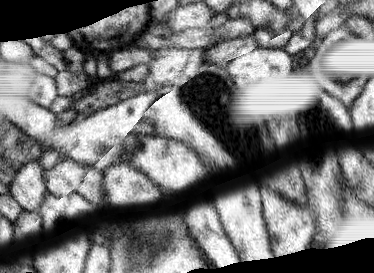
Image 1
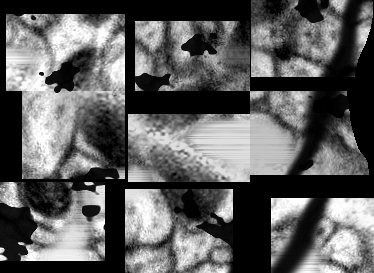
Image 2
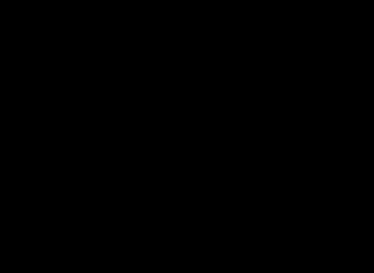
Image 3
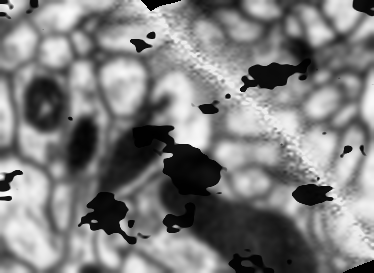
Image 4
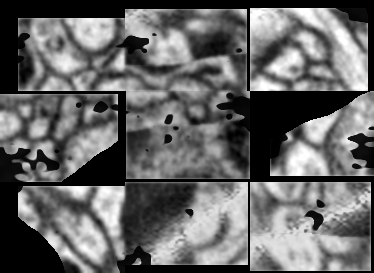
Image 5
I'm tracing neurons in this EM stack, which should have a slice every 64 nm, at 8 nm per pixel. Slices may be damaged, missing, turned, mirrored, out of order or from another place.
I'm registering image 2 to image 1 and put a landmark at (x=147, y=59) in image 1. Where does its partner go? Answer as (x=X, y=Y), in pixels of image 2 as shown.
(x=210, y=268)

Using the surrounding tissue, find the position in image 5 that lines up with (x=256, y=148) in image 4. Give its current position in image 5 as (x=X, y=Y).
(x=225, y=249)

